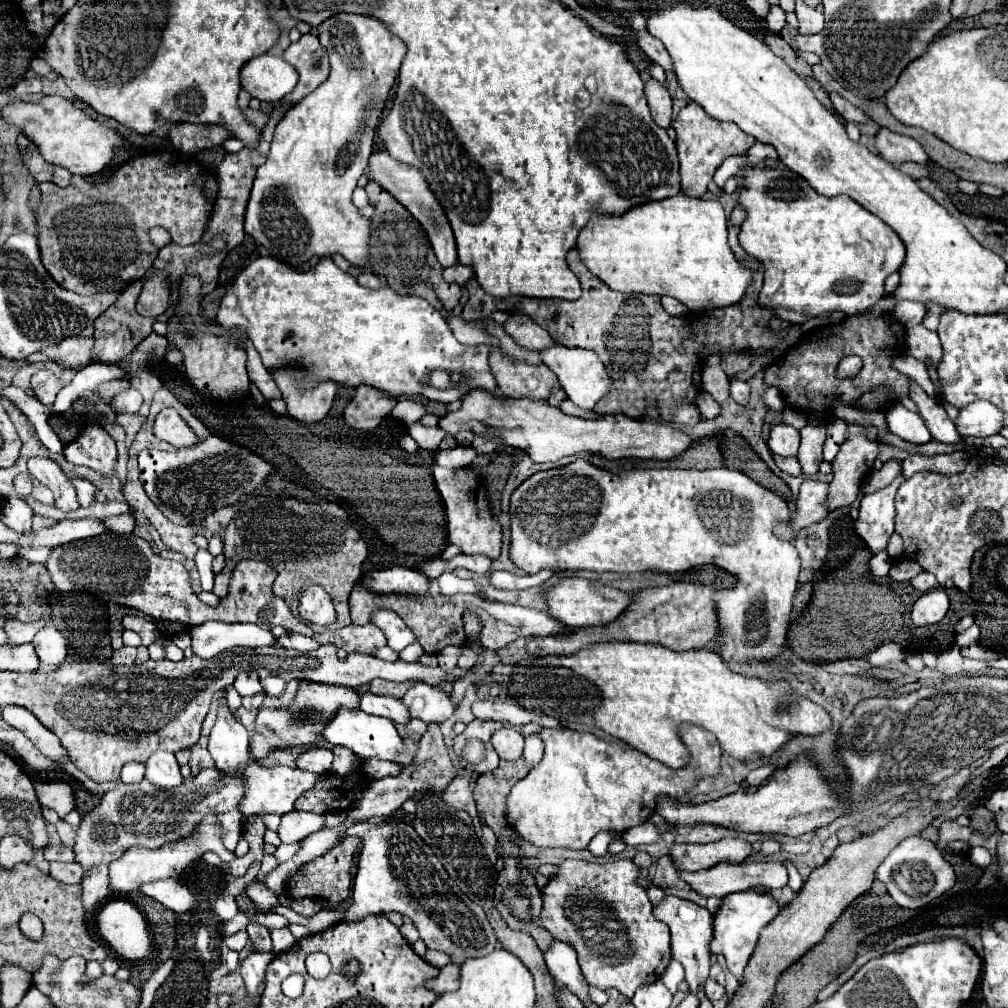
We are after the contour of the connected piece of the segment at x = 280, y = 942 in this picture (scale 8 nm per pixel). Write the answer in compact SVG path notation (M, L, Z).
M274 929L272 933L272 943L274 943L274 951L282 953L286 949L290 949L290 945L294 945L294 935L290 933L290 929Z

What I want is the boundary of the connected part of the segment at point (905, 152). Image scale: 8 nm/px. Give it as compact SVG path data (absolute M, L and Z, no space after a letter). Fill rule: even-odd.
M880 129L876 135L876 147L880 155L894 163L900 165L904 161L914 161L914 163L928 163L928 153L922 149L922 145L906 135L898 135L890 129Z

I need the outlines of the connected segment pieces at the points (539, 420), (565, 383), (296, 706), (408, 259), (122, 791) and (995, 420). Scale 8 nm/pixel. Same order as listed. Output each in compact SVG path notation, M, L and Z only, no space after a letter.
M486 391L468 393L462 399L462 409L442 417L438 427L442 427L442 431L452 437L458 435L460 431L472 431L476 435L498 435L502 437L504 445L524 449L536 463L558 461L566 455L576 455L576 453L600 453L608 459L640 457L640 459L668 461L672 457L680 457L694 443L690 435L664 423L636 421L626 417L624 413L604 415L598 421L588 421L588 419L564 415L558 407L552 407L546 401L532 401L532 399L500 401L496 395L490 397L490 393Z
M554 345L554 347L540 351L540 355L542 355L542 361L546 363L546 367L550 367L558 375L560 385L566 391L568 399L574 405L578 405L580 409L592 411L594 405L598 405L598 401L610 393L614 379L610 379L608 369L602 365L600 357L594 351L590 351L590 349L568 349L562 345Z
M306 683L300 687L296 701L290 709L262 709L256 719L256 733L250 741L250 757L252 761L262 759L270 749L276 747L294 747L302 743L316 743L322 739L320 731L326 725L326 721L332 717L332 713L346 705L350 709L356 709L360 701L360 695L350 687L338 687L338 685L326 685L326 683Z
M368 181L368 185L364 189L370 197L370 205L374 205L374 209L376 209L372 215L372 239L370 239L372 257L378 265L378 269L386 277L394 277L388 281L388 285L394 291L406 295L408 291L404 289L402 281L426 281L434 287L442 305L446 309L454 309L460 299L460 285L444 281L444 277L442 277L444 269L438 263L434 249L426 237L426 231L422 229L422 225L418 221L414 221L410 211L402 203L398 203L390 193L386 193L386 189L382 189L376 181Z
M202 769L196 777L186 779L172 791L162 791L150 785L146 779L134 785L118 783L116 789L108 791L98 807L82 817L80 835L76 835L76 861L90 869L94 865L110 865L122 853L134 845L156 849L168 841L180 839L208 813L220 815L222 839L228 851L234 851L242 835L242 819L238 813L238 801L242 797L242 781L238 777L226 777L218 769Z
M982 399L960 409L960 415L956 419L956 429L962 437L964 435L990 437L1000 433L1002 427L1004 427L1002 409L996 409L996 405L990 405L990 401Z

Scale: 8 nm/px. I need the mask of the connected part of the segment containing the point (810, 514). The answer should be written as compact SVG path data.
M806 479L798 495L798 515L790 525L780 525L776 531L782 539L792 539L800 527L820 523L832 511L828 509L828 483L820 479Z

